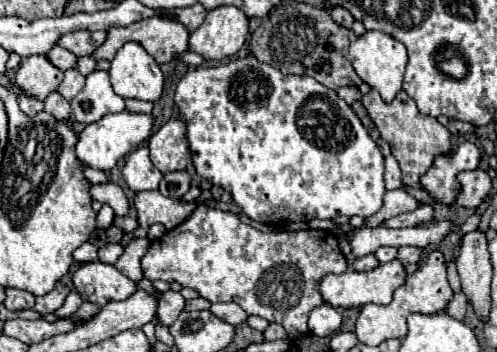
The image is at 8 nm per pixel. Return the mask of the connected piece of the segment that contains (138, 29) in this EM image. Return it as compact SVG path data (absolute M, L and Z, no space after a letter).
M146 18L146 20L140 20L132 26L112 26L112 30L108 30L106 34L106 40L104 44L100 46L100 50L94 50L92 52L92 58L94 60L112 60L114 54L126 44L126 42L138 42L140 46L144 46L144 50L156 58L158 64L166 64L174 58L174 54L180 54L184 50L188 50L188 36L190 32L180 24L180 22L174 22L174 20L166 20L166 18Z

